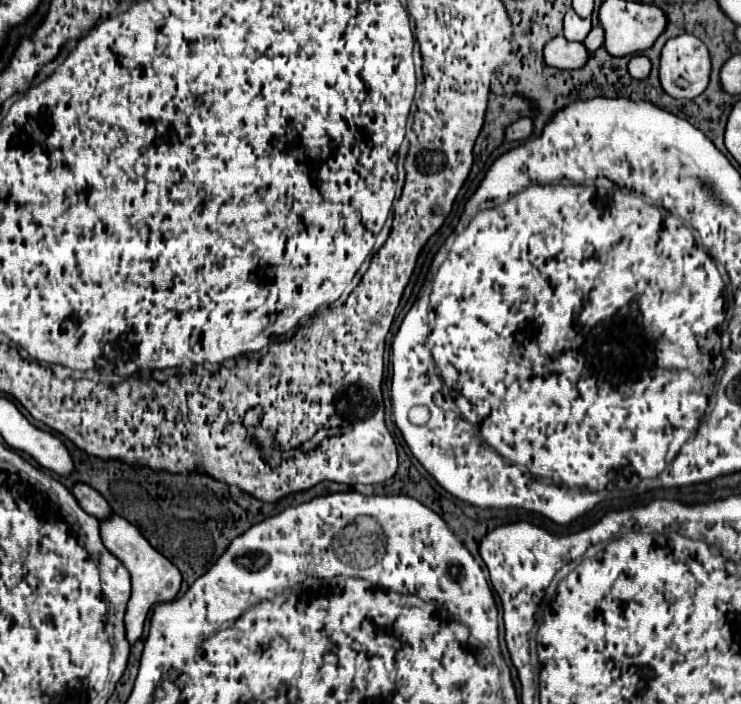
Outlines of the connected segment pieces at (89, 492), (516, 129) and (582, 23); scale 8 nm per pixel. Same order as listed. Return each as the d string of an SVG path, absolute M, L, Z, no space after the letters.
M76 482L72 486L72 496L78 500L78 504L84 512L96 516L98 520L104 520L112 512L108 502L92 486L86 486L84 482Z
M520 118L520 120L516 120L514 124L510 124L508 128L506 128L506 132L504 132L504 136L506 136L506 140L526 140L528 136L530 136L530 132L532 132L532 120L530 118Z
M568 10L566 16L564 16L564 36L568 40L582 42L582 38L588 36L590 26L592 26L590 18L580 18L574 10Z

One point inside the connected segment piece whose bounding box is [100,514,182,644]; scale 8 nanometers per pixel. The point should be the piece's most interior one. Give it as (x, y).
(154, 580)

